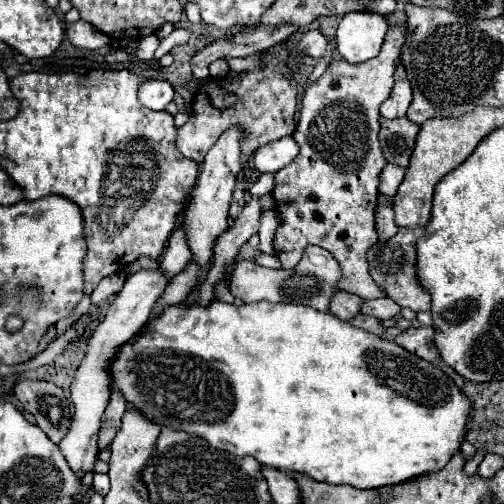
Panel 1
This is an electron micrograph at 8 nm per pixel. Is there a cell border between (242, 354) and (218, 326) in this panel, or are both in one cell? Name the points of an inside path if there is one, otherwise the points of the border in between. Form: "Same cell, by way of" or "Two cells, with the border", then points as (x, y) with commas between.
Same cell, by way of (219, 349)

